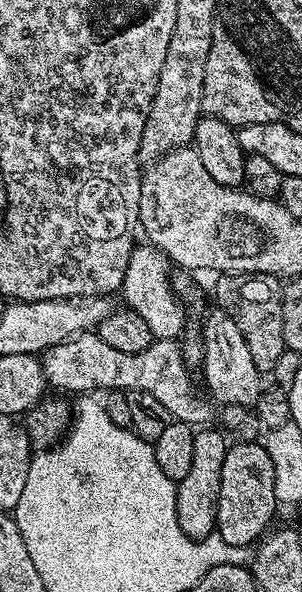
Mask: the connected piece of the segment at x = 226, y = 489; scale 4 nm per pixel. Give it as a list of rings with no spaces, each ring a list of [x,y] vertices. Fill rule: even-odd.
[[[258,441],[231,444],[224,455],[224,471],[220,475],[217,537],[229,545],[253,546],[271,528],[270,520],[279,509],[272,459],[268,459],[265,444]]]

